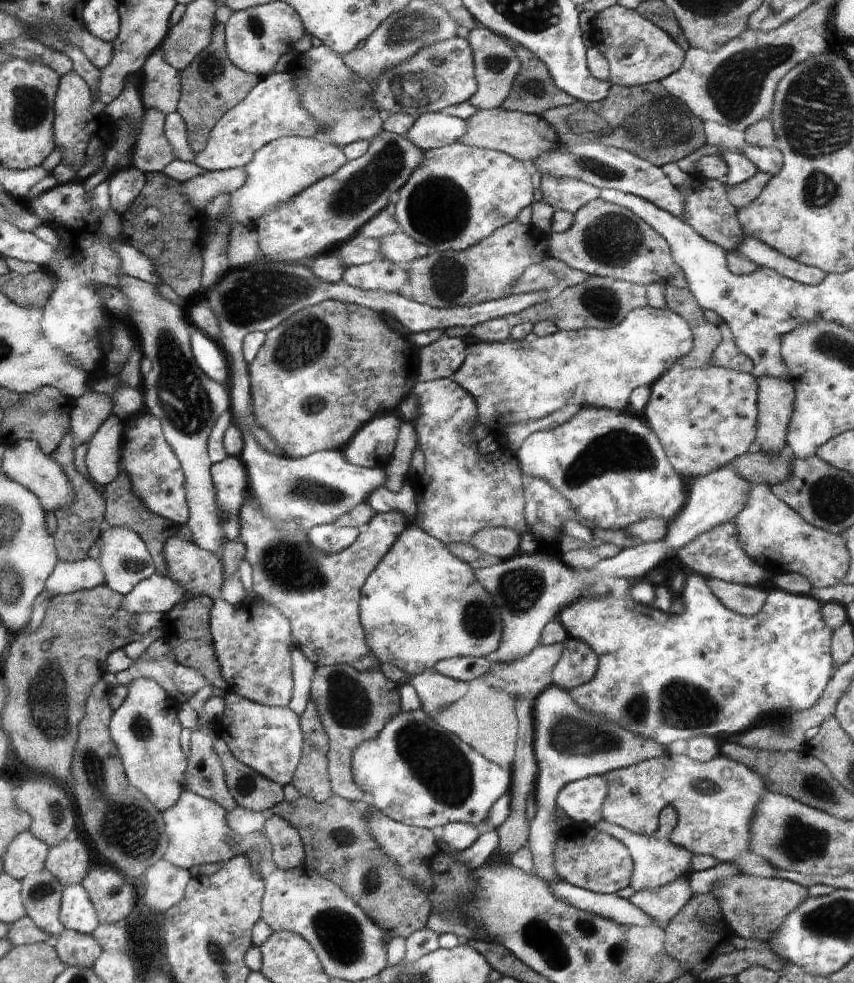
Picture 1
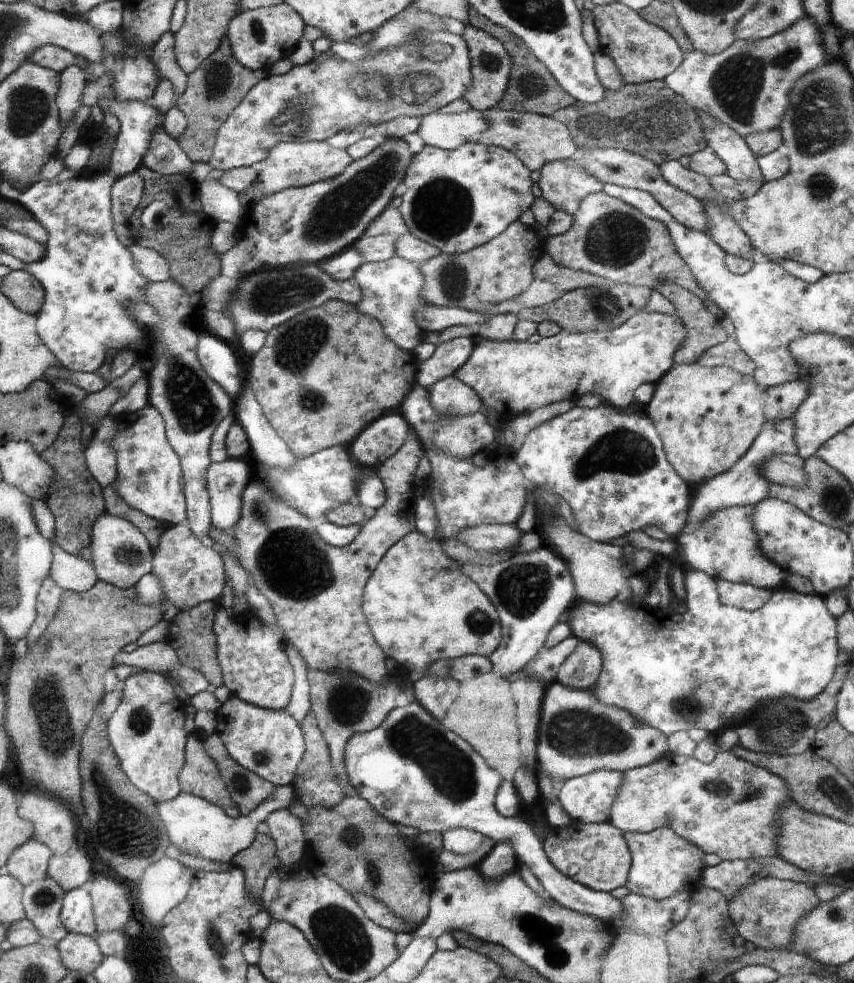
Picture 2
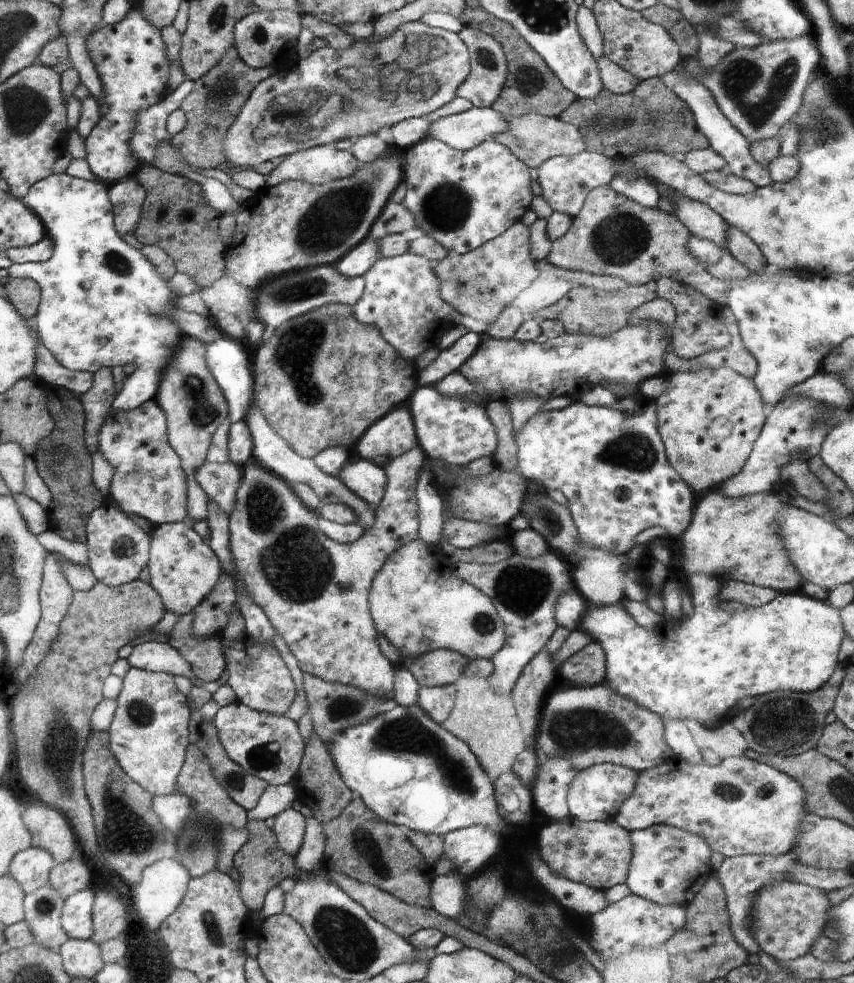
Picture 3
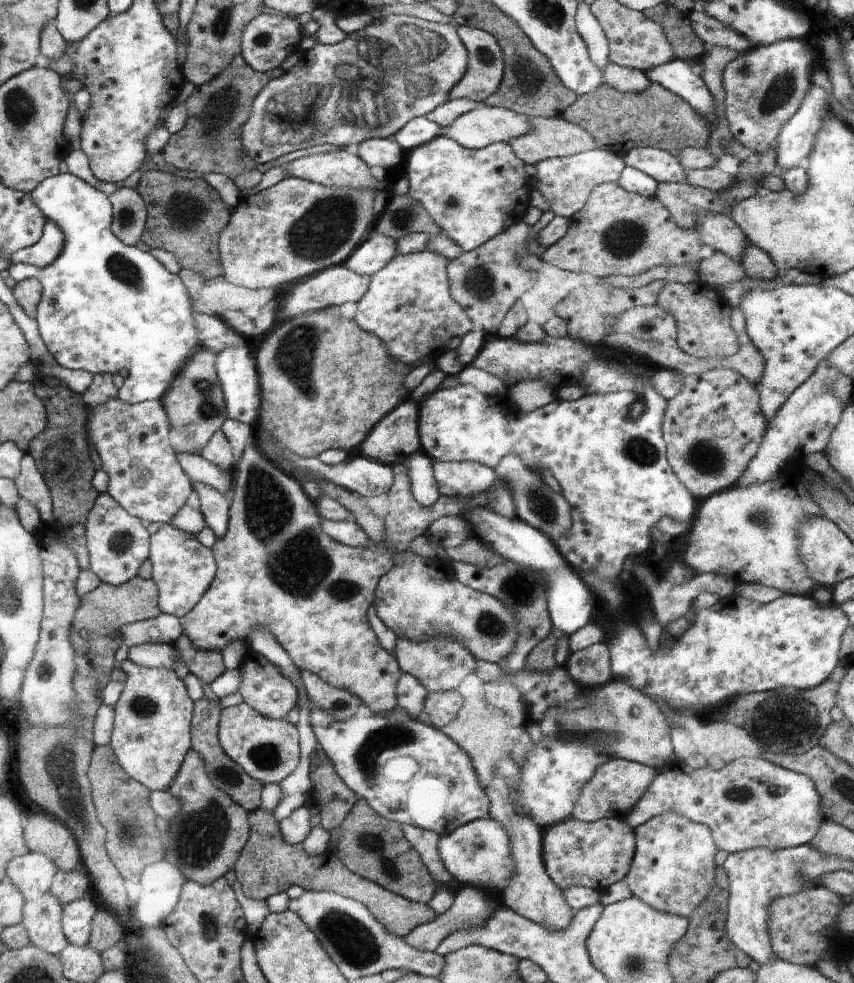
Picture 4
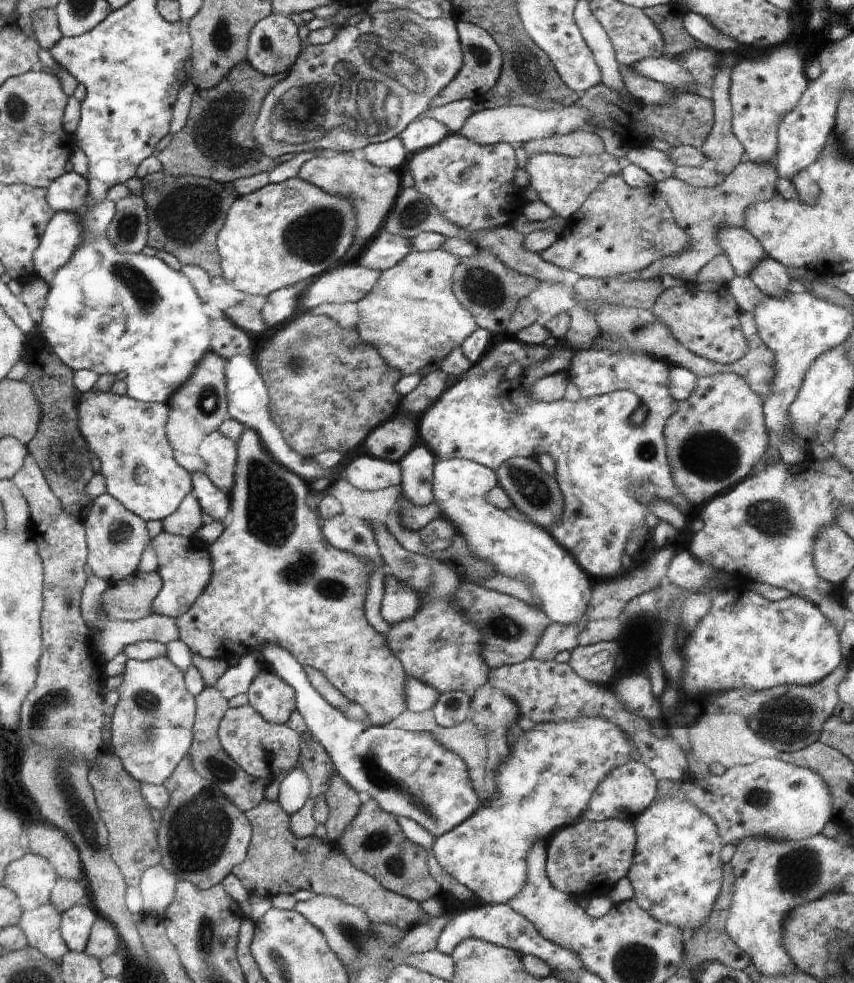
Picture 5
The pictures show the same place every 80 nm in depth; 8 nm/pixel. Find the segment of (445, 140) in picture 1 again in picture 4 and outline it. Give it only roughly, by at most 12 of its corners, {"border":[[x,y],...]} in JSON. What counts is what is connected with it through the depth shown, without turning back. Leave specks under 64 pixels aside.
{"border":[[482,106],[442,127],[468,149],[508,143],[531,130],[529,116]]}

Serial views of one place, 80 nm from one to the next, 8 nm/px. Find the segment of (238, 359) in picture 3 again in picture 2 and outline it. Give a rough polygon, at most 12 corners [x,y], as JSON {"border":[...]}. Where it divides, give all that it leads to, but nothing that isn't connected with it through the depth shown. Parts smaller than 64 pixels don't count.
{"border":[[208,334],[198,336],[204,372],[233,400],[243,389],[236,350]]}

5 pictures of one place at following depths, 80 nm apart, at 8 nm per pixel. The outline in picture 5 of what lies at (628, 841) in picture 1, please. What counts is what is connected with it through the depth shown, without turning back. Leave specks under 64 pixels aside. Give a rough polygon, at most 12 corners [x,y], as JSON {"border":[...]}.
{"border":[[686,789],[632,822],[632,899],[692,934],[723,883],[724,844]]}

